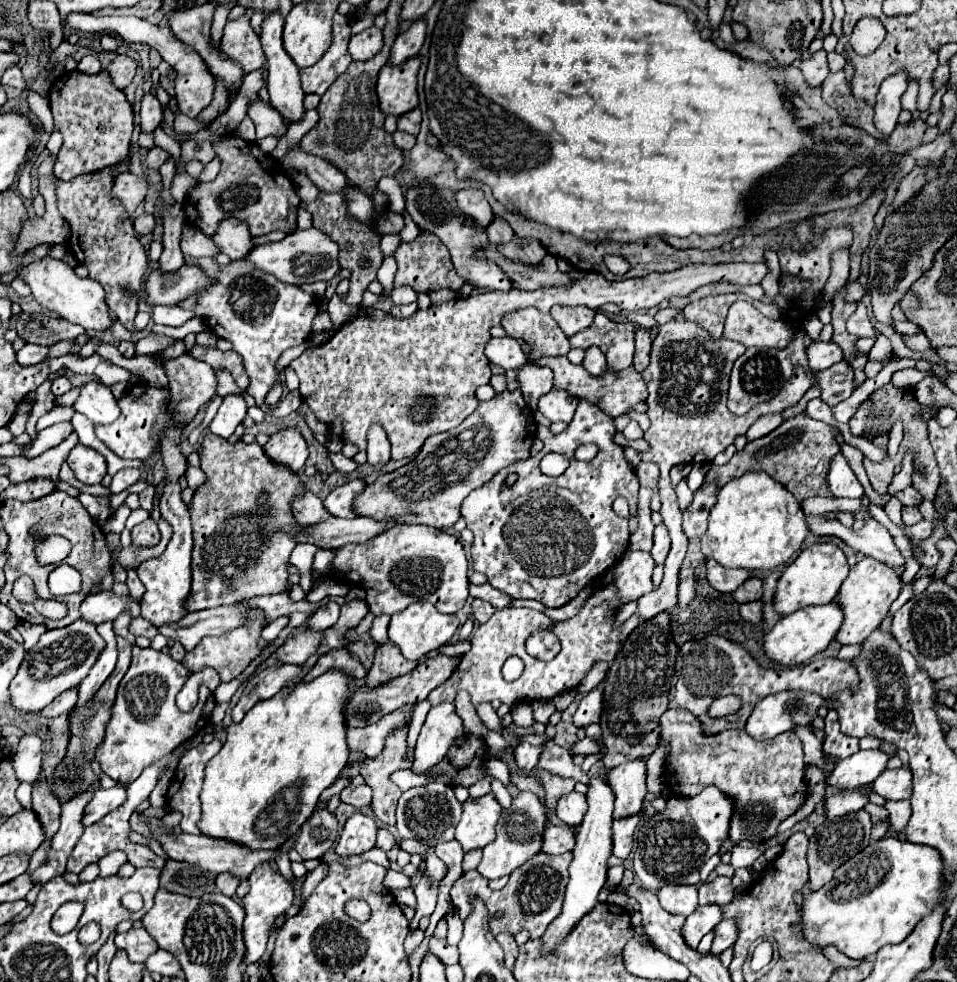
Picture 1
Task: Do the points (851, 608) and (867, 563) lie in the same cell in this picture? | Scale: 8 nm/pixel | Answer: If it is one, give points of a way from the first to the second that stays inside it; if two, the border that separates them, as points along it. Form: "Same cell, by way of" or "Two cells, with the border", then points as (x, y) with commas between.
Same cell, by way of (858, 586)

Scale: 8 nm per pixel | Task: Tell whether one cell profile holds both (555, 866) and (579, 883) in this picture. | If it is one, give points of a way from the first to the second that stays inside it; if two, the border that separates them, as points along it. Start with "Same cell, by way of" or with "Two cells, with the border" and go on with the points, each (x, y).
Two cells, with the border (542, 937), (543, 933), (549, 928), (549, 925), (562, 913), (565, 889), (569, 882), (569, 867), (573, 860), (572, 853)

